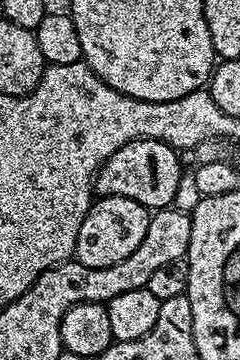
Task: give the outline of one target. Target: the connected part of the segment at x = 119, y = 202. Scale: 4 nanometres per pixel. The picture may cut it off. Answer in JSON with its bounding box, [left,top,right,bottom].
[75,195,149,269]

